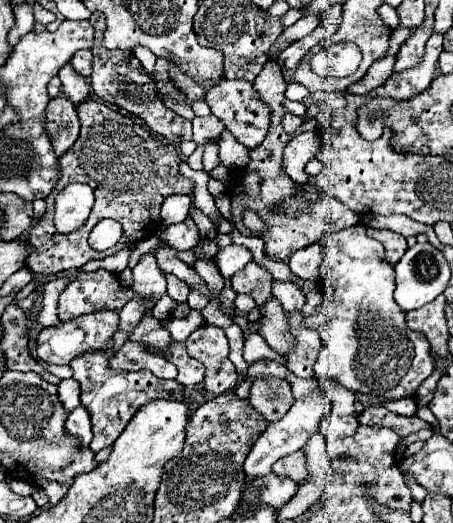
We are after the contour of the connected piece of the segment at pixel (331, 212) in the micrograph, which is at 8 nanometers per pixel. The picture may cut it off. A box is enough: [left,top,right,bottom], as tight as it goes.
[227,61,361,261]

